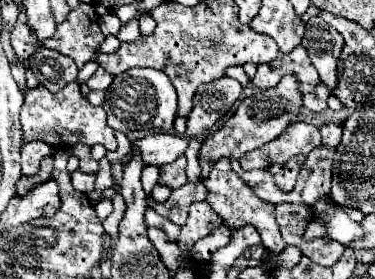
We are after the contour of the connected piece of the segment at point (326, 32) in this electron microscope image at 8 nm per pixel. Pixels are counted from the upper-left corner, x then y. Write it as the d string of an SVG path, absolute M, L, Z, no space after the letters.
M312 17L306 23L302 45L306 47L312 65L320 75L320 81L334 89L334 85L338 83L336 65L344 45L342 35L336 29L332 29L332 25L328 25L322 17Z

